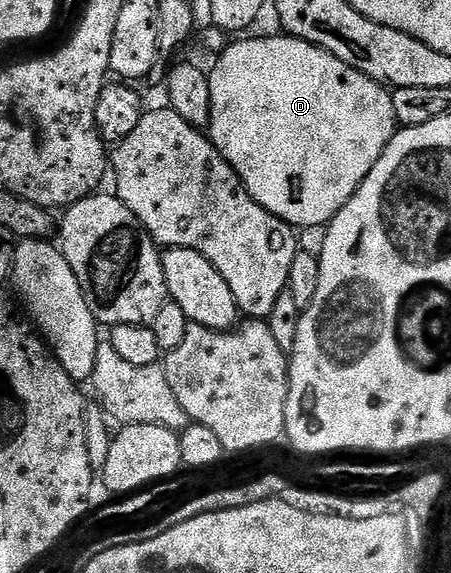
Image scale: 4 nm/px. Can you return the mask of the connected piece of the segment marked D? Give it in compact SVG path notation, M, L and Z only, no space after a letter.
M279 34L280 36L264 36L261 40L244 40L248 38L240 38L237 44L229 43L224 51L215 57L216 65L210 68L208 72L208 81L210 82L210 122L206 129L206 135L212 141L212 145L222 154L222 158L226 158L226 162L238 174L238 178L246 186L246 190L254 198L254 202L258 202L267 212L274 214L279 220L285 220L292 225L293 229L299 230L306 226L318 226L319 224L331 224L332 219L336 217L342 210L342 206L346 206L346 202L354 193L356 193L361 182L366 178L366 174L370 174L370 170L374 170L374 162L378 162L378 158L382 154L382 150L386 150L386 146L390 142L390 138L398 131L396 115L394 114L394 102L392 101L392 92L383 84L379 84L377 80L372 80L366 74L362 74L358 70L354 70L350 66L346 66L346 62L342 62L338 58L334 58L334 54L330 54L326 50L322 50L318 46L314 46L305 40L299 40L297 36L287 34Z

